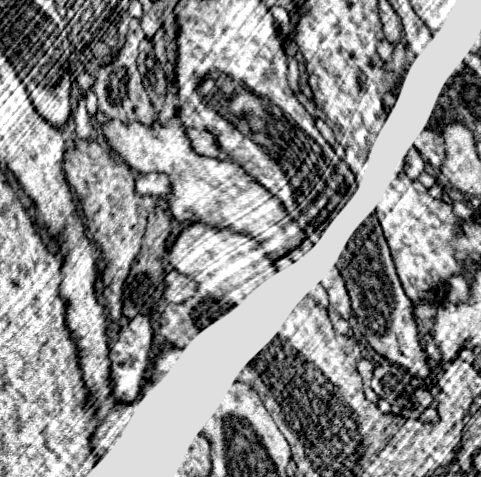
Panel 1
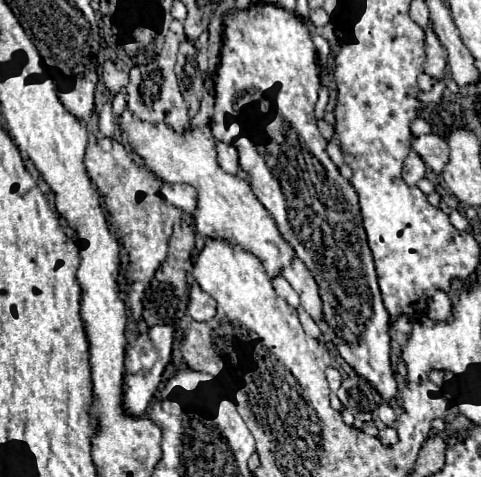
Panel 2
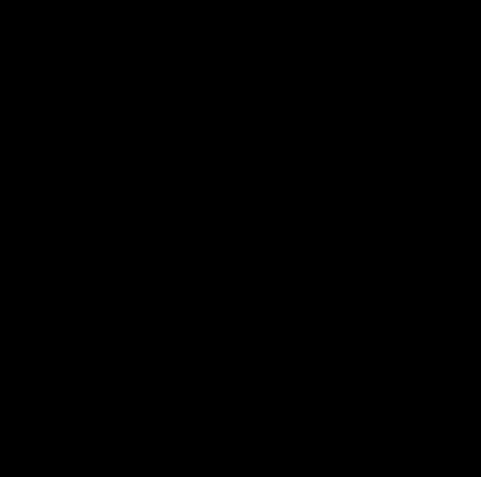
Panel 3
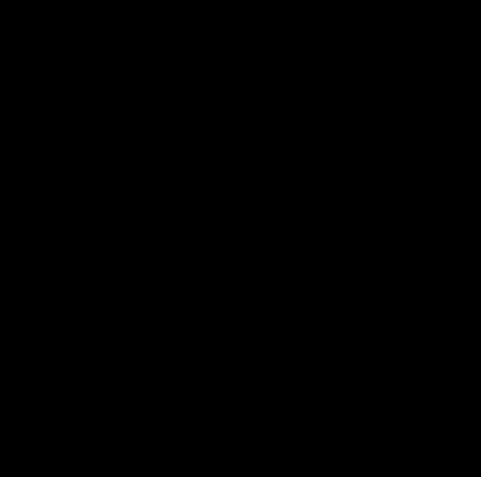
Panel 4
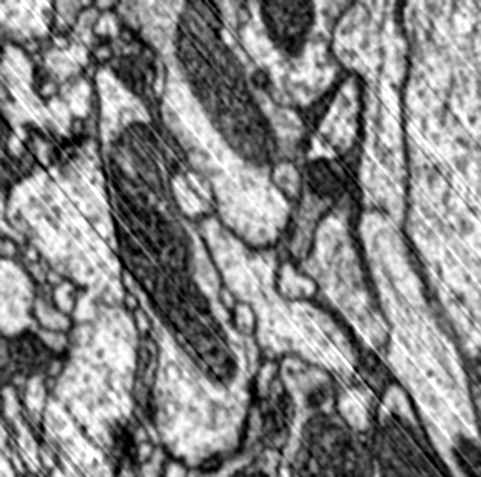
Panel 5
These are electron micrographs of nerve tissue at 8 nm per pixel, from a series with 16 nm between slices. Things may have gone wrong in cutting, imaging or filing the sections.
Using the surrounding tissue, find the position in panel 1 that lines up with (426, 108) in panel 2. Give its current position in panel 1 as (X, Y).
(390, 78)

